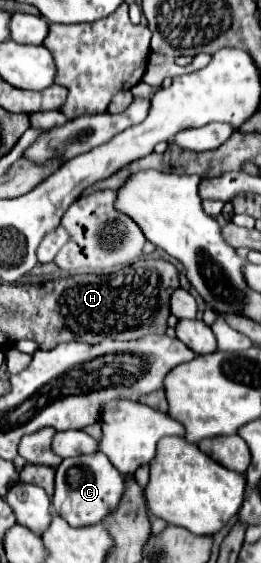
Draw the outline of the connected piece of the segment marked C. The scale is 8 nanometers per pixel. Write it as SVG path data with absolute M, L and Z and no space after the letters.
M102 452L66 458L56 468L56 492L52 504L56 514L62 516L72 526L98 524L120 502L124 490L122 486L124 486L122 474L112 466L112 462Z

